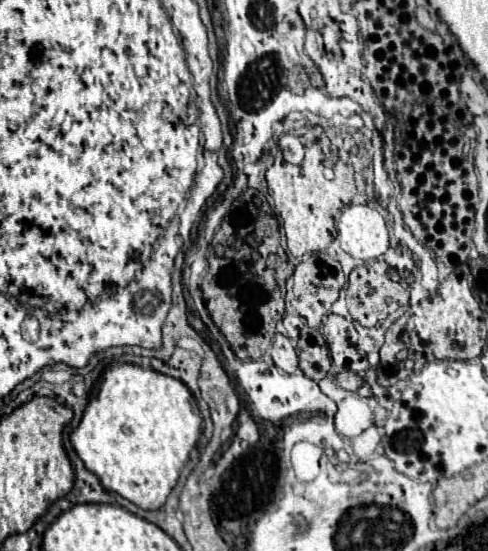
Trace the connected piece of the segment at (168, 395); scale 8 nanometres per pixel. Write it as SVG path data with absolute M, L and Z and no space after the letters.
M130 363L114 365L102 375L102 383L90 395L78 427L70 433L70 441L86 469L92 471L104 489L122 495L142 509L160 509L172 487L176 485L190 451L196 447L202 431L202 417L192 401L190 389L154 369L142 369Z

